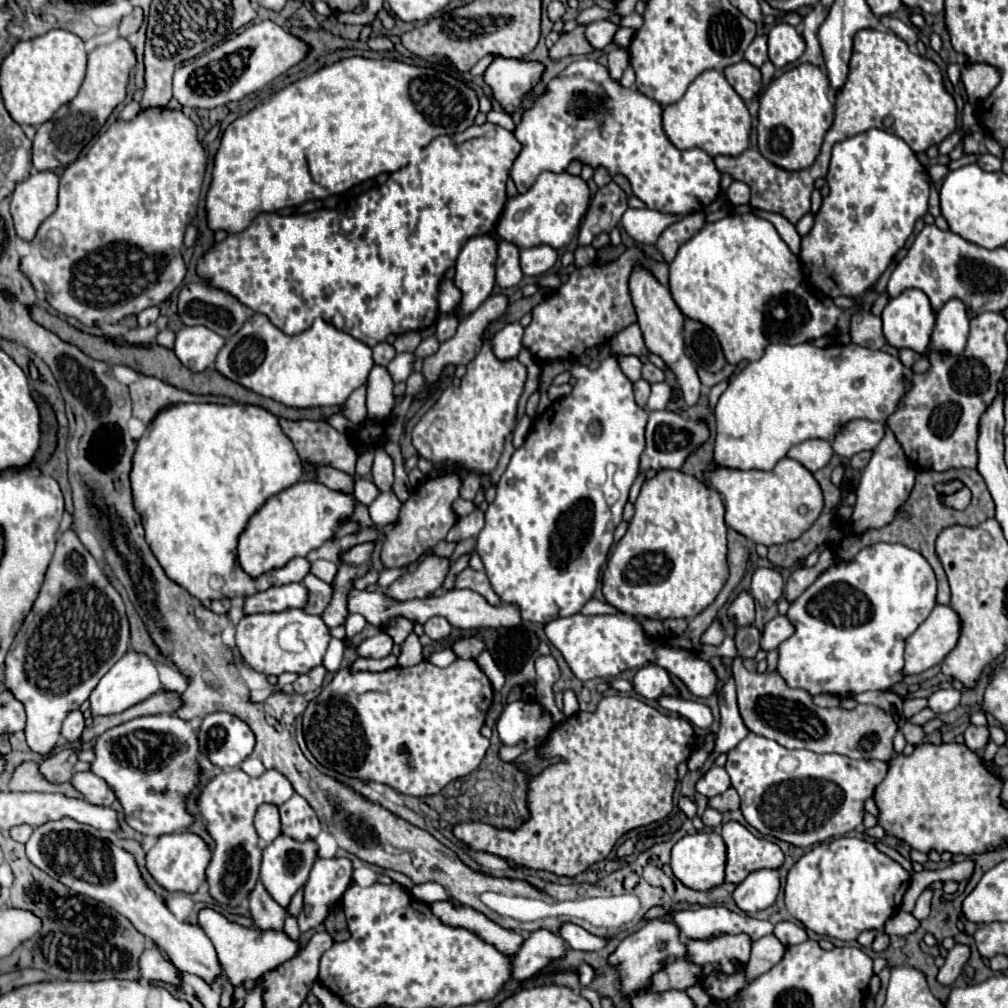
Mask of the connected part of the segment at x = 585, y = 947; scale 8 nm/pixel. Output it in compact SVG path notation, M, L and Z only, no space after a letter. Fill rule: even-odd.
M573 923L561 925L561 937L569 943L571 949L579 949L579 951L597 951L597 949L605 947L605 943L609 941L603 937L595 937L595 935L587 933L585 929L581 929L579 925L573 925Z

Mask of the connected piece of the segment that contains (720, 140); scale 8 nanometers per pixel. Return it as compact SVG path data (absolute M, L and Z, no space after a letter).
M703 71L687 89L687 93L663 109L663 131L677 149L699 147L711 157L739 155L749 145L751 117L743 99L727 83L721 71Z

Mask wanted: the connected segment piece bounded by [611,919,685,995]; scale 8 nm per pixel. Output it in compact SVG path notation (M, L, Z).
M655 919L655 921L647 923L643 929L639 929L637 933L629 935L627 939L623 939L621 945L615 949L615 953L611 955L611 963L617 965L619 971L621 971L623 995L633 993L635 989L645 987L649 983L649 977L663 967L661 959L667 957L667 955L675 955L677 959L685 957L685 945L679 941L679 929L677 929L677 925L661 923L659 919Z

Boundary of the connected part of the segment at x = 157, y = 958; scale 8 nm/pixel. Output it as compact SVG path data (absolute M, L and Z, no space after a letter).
M147 949L139 959L139 967L141 967L141 977L149 981L163 981L175 987L183 987L181 971L169 959L165 959L159 953L159 949Z

